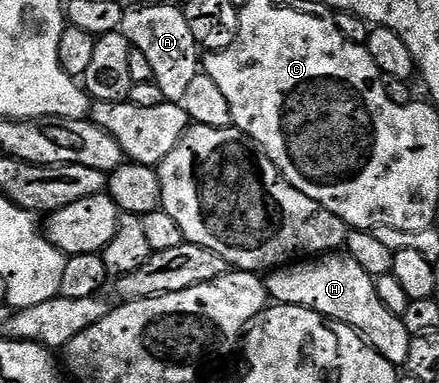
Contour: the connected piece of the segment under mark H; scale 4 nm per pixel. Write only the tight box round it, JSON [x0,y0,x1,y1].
[265,253,412,364]

